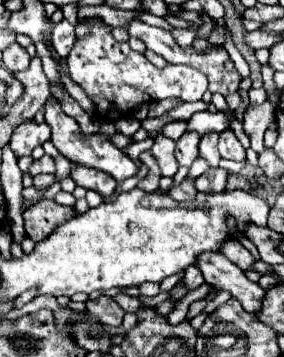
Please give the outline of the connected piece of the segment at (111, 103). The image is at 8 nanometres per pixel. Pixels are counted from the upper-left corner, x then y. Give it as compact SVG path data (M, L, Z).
M93 26L87 36L77 38L73 52L67 56L67 64L73 80L87 92L87 96L95 102L97 112L105 114L103 118L107 120L117 120L143 102L157 102L169 96L183 98L185 102L197 102L207 90L207 78L199 70L189 66L165 66L159 70L143 54L133 52L127 42L117 42L111 32L101 26Z

